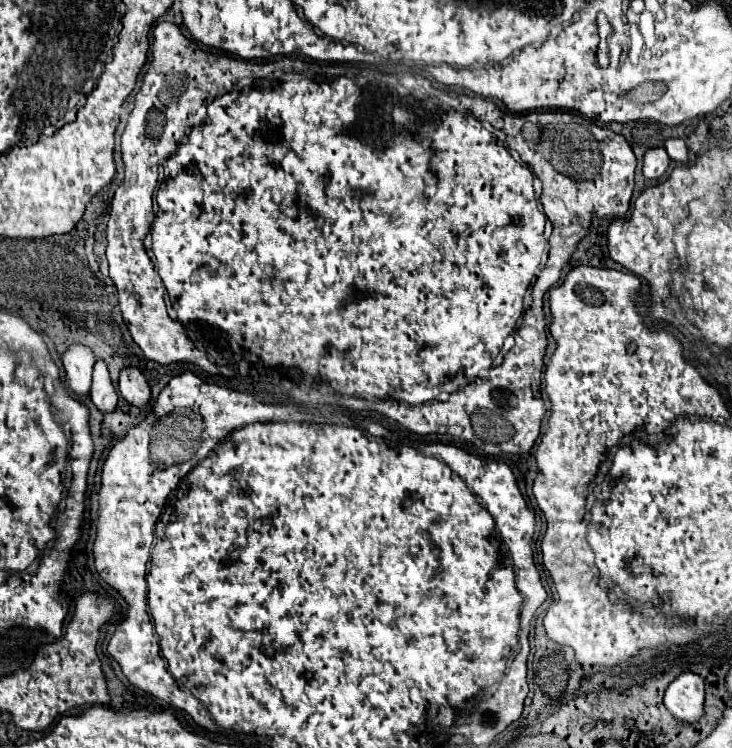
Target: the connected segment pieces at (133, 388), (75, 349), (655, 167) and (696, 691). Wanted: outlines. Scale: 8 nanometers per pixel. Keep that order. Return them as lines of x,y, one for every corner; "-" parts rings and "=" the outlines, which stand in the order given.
124,368
120,372
120,394
128,404
138,408
150,402
150,386
140,370
=
70,346
62,356
62,364
66,370
66,386
80,398
90,396
94,362
96,358
86,346
=
664,148
648,150
644,154
644,176
648,180
656,180
656,178
660,178
666,172
668,164
670,164
670,156
666,154
=
694,672
680,674
666,688
664,704
678,722
698,722
704,716
704,680

